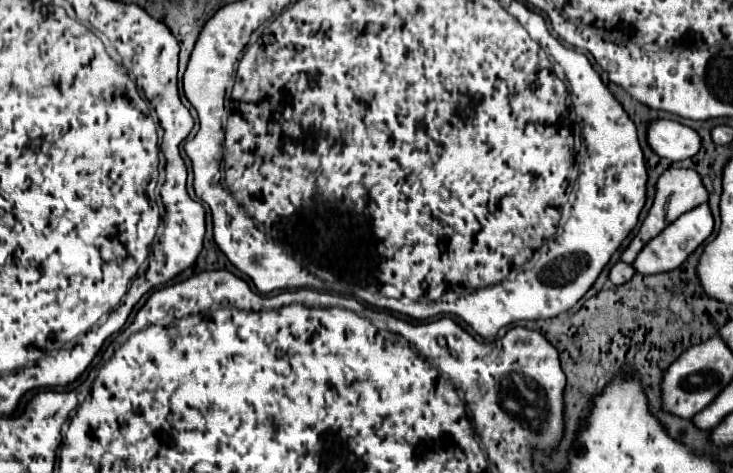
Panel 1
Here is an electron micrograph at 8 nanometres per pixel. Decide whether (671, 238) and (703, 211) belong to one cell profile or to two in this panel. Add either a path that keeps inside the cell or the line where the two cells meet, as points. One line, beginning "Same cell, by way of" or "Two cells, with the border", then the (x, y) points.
Same cell, by way of (681, 232)

